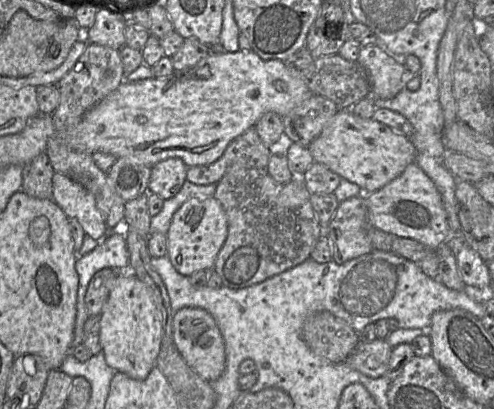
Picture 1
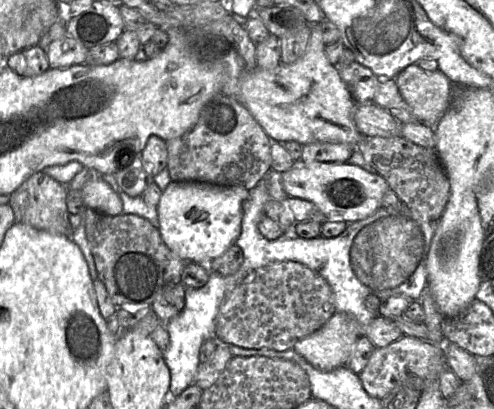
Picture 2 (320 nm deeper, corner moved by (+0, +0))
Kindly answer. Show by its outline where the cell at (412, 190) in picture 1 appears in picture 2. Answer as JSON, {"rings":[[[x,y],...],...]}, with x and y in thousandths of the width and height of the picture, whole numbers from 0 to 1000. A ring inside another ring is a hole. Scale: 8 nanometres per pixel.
{"rings":[[[597,396],[597,403],[573,425],[573,460],[583,482],[605,484],[634,496],[666,538],[684,538],[702,548],[735,538],[767,509],[773,482],[789,462],[783,445],[765,423],[745,421],[704,399],[632,399],[626,403]]]}

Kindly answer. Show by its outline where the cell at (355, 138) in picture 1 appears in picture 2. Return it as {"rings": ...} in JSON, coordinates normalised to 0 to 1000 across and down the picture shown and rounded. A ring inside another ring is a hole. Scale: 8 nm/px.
{"rings":[[[628,61],[628,93],[619,127],[599,152],[585,159],[567,154],[553,171],[516,166],[490,178],[482,247],[498,262],[549,347],[597,345],[611,357],[638,347],[698,350],[719,357],[733,330],[717,298],[723,252],[688,191],[684,169],[666,154],[658,134],[660,110],[654,103],[646,61]]]}

